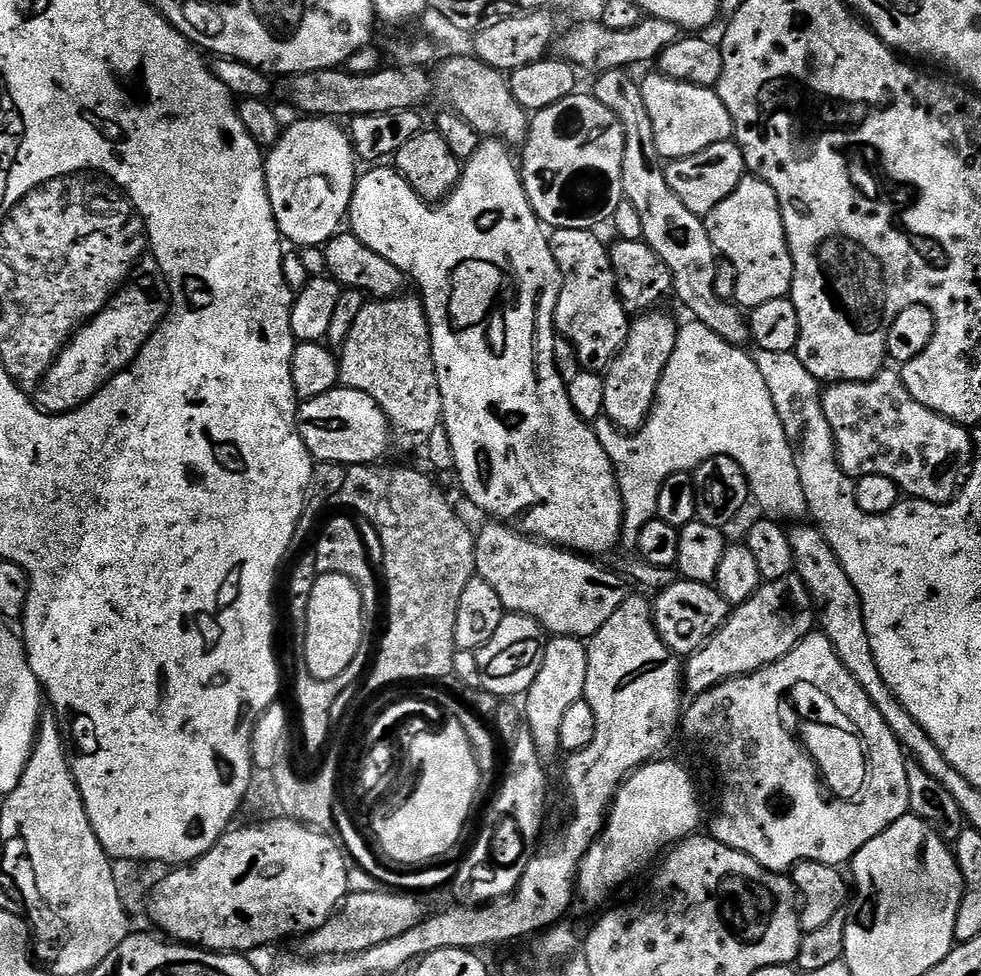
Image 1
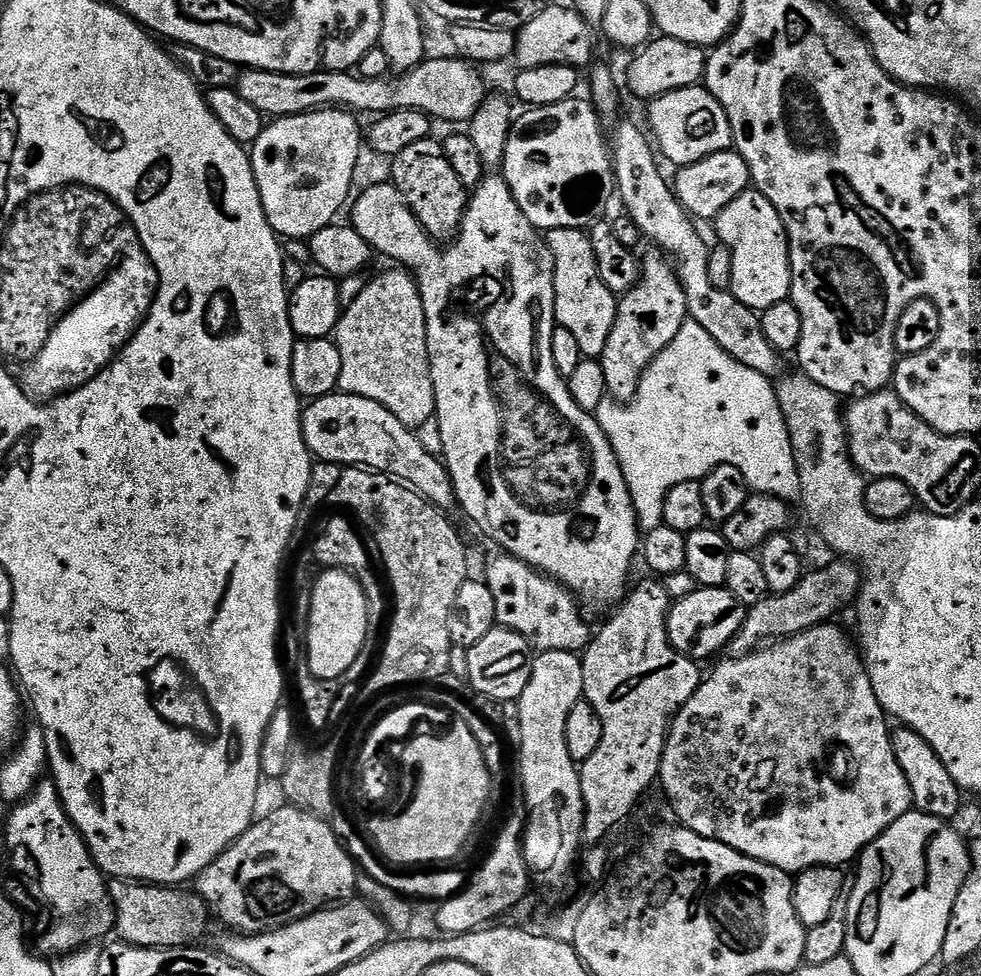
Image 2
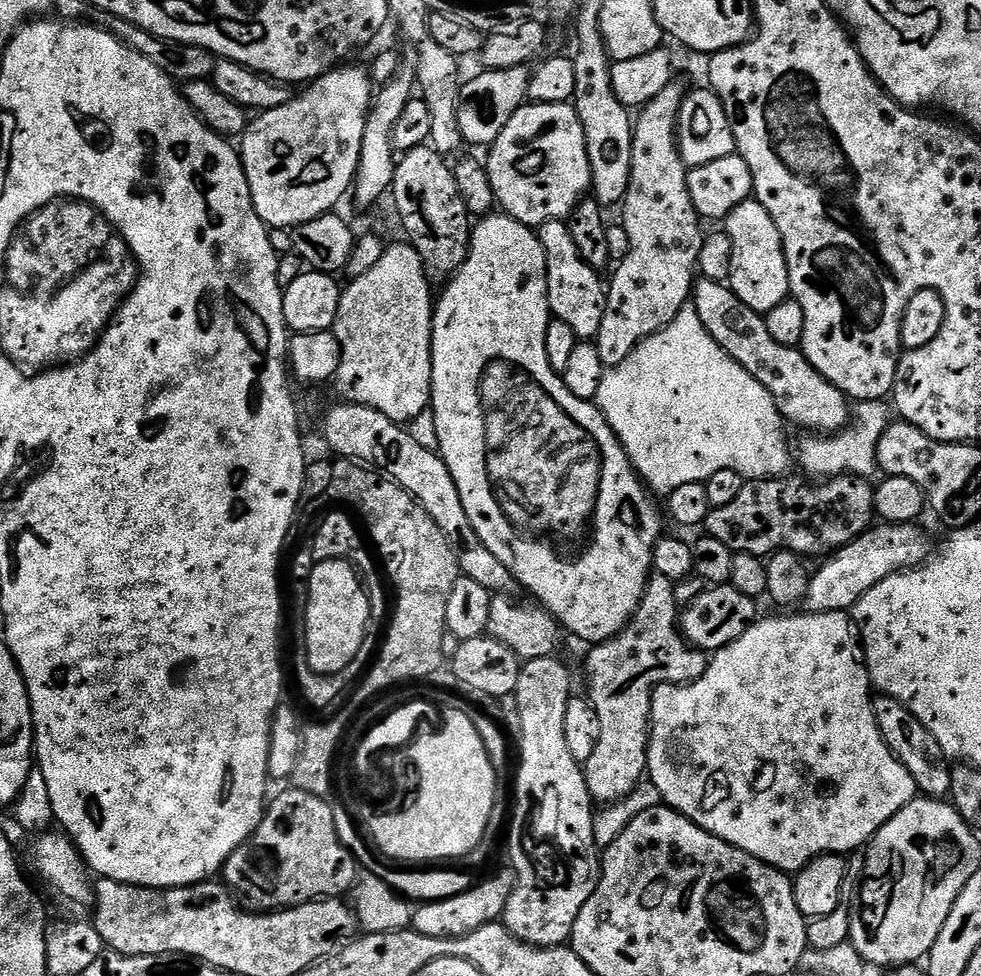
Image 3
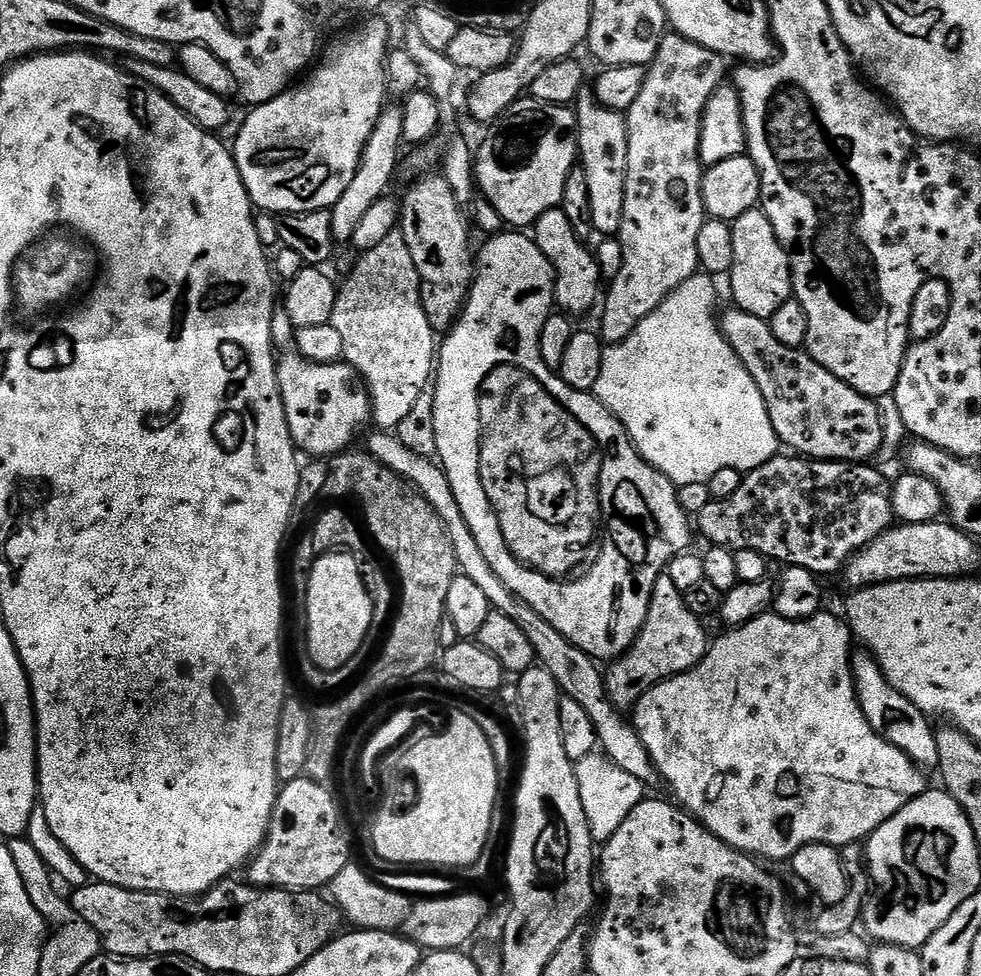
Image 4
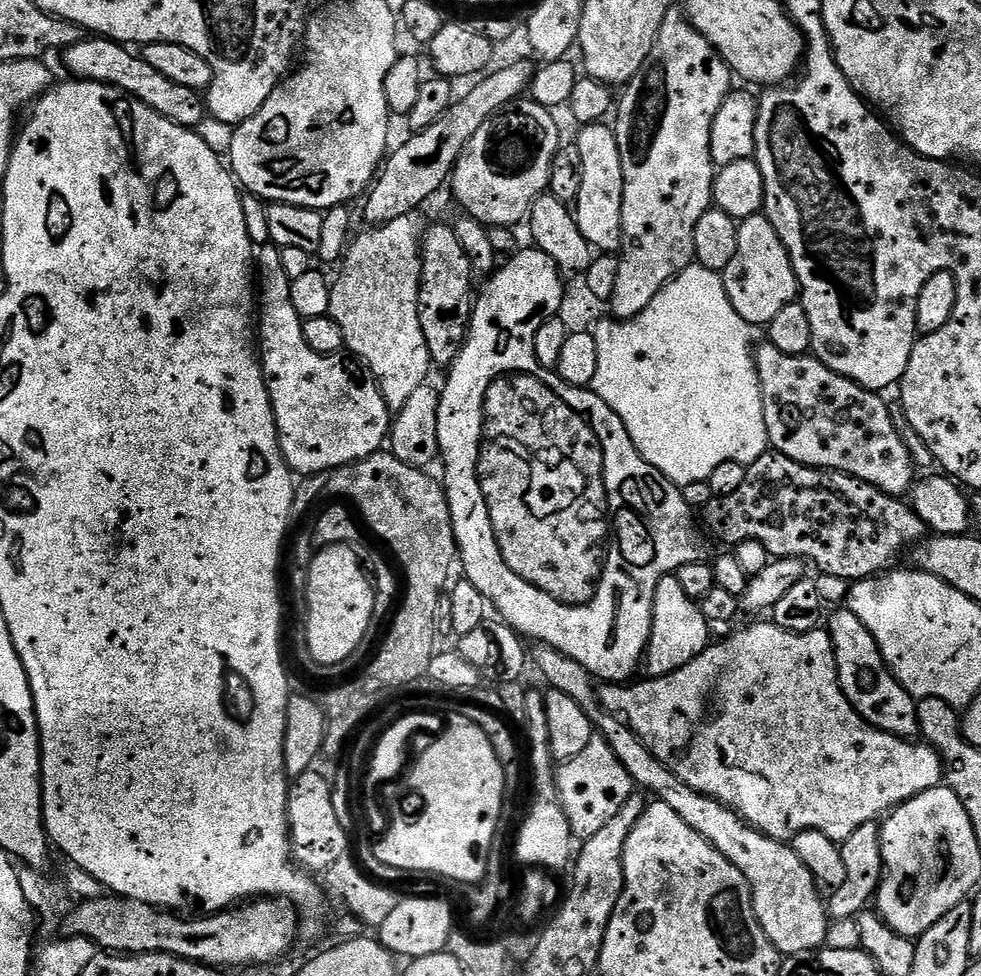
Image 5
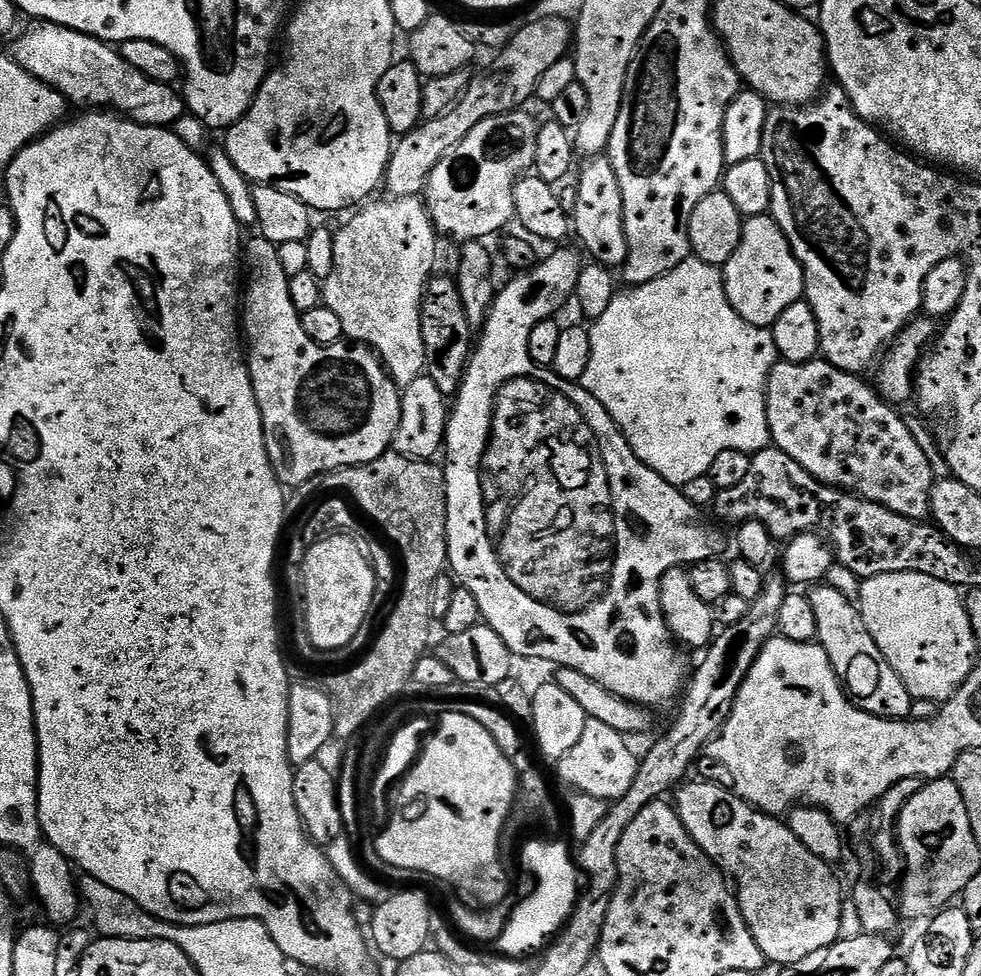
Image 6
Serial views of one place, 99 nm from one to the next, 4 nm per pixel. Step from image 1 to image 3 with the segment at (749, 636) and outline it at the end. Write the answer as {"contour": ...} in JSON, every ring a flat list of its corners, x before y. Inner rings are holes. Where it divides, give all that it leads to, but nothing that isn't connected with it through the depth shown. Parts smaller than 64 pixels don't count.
{"contour":[[877,523,846,546,832,553,820,569,811,573,812,581,804,599,808,612,848,612,878,582,890,578,892,573,919,565,933,551,934,544,922,529,911,524]]}

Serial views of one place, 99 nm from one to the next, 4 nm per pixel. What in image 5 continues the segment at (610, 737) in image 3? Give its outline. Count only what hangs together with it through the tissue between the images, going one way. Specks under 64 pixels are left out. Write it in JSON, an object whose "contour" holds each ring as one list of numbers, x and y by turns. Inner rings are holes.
{"contour":[[676,575,664,576,662,582,658,582,658,590,654,594,652,633,648,639,648,648,644,651,643,671,648,671,645,673,649,677,665,676,678,671,682,666,686,666,686,662,698,658,698,654,702,654,704,649,708,647,710,643,708,628,710,628,710,621,704,616,703,607,697,601,692,600,690,594,686,594,686,590,682,590,682,585,678,583]]}

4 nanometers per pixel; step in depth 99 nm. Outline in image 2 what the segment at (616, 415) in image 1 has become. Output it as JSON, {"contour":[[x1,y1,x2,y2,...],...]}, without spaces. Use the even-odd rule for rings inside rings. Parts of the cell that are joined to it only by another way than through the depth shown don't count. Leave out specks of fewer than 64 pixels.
{"contour":[[660,256,643,257,640,281,619,297,614,328,610,330,610,338,606,338,606,350,598,357,602,374,606,374,608,396,613,400,627,402,634,398,642,374,652,359,674,342,674,334,678,334,689,319,686,294,675,267]]}

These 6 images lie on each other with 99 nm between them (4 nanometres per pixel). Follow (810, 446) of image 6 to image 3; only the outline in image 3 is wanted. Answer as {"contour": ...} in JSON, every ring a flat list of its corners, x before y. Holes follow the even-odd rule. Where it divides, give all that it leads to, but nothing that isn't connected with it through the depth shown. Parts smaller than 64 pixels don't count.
{"contour":[[701,279,694,288,694,307,702,326,755,380,762,382,774,398,780,415,789,425,808,428,812,434,835,434,843,432,850,423,850,400,844,392,827,378,804,356,800,348,778,346,766,330,764,316,750,310,733,294,731,287,719,280]]}

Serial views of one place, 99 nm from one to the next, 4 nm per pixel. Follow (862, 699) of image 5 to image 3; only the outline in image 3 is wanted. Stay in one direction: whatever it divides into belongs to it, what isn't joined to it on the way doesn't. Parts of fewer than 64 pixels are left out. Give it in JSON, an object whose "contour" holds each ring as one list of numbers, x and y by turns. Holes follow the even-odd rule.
{"contour":[[880,694,875,697,874,714,886,746,892,751,894,758,898,758,902,766,906,766,910,778,914,778,917,789,928,798,947,797,951,790,953,765,942,746,934,742,934,734,930,734,930,730,926,730,926,726,922,726,922,722,918,722,918,718,914,718,914,714,906,710,906,706,902,706,889,696]]}

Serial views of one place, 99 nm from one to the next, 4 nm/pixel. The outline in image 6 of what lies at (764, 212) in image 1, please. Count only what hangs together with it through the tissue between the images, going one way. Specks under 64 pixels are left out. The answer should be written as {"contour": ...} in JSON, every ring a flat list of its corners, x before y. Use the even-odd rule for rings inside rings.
{"contour":[[771,215,745,219,738,250,723,265,724,289,730,306,746,322,771,329,782,313,804,296,804,271,792,252,790,242]]}

